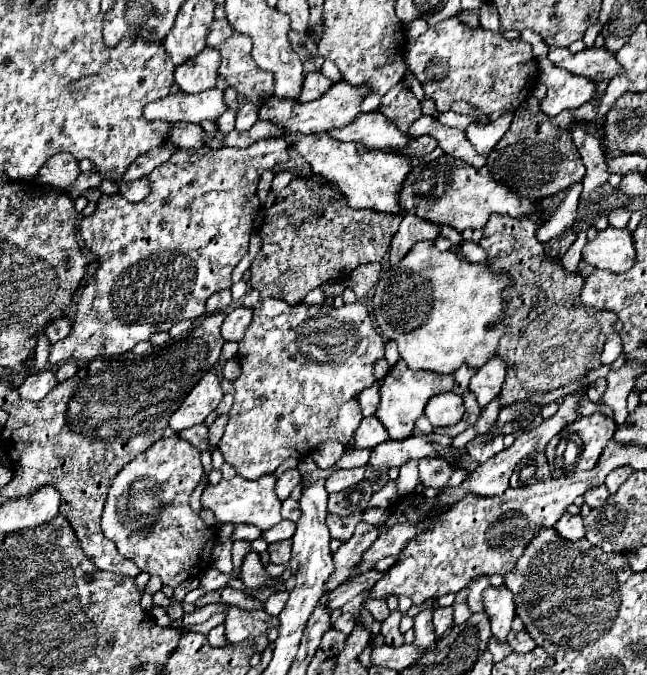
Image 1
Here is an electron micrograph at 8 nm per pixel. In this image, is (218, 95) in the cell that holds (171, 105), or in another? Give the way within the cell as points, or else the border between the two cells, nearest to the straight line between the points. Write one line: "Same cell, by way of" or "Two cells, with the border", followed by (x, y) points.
Same cell, by way of (176, 99), (196, 108)

